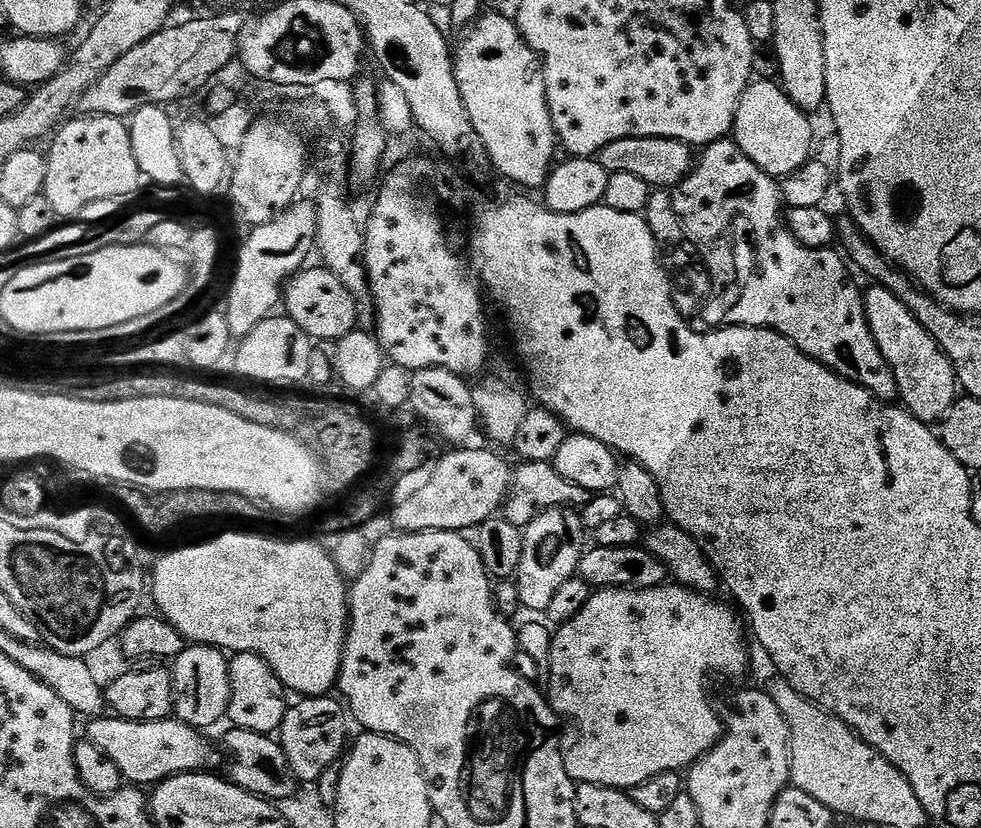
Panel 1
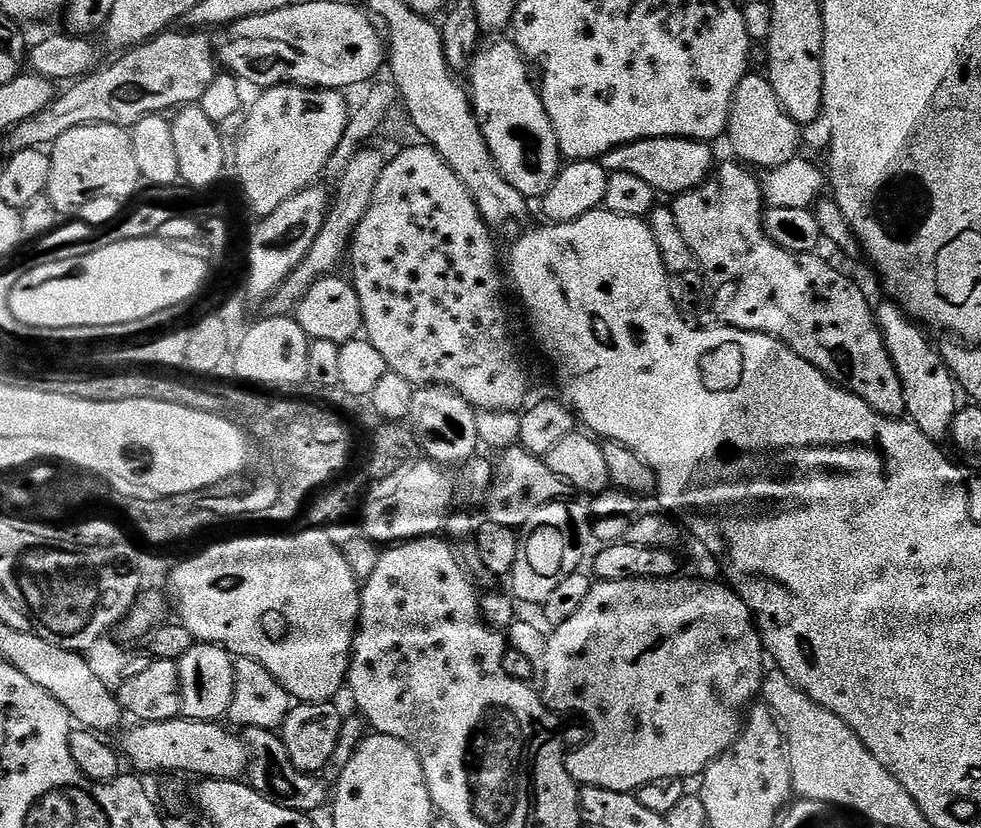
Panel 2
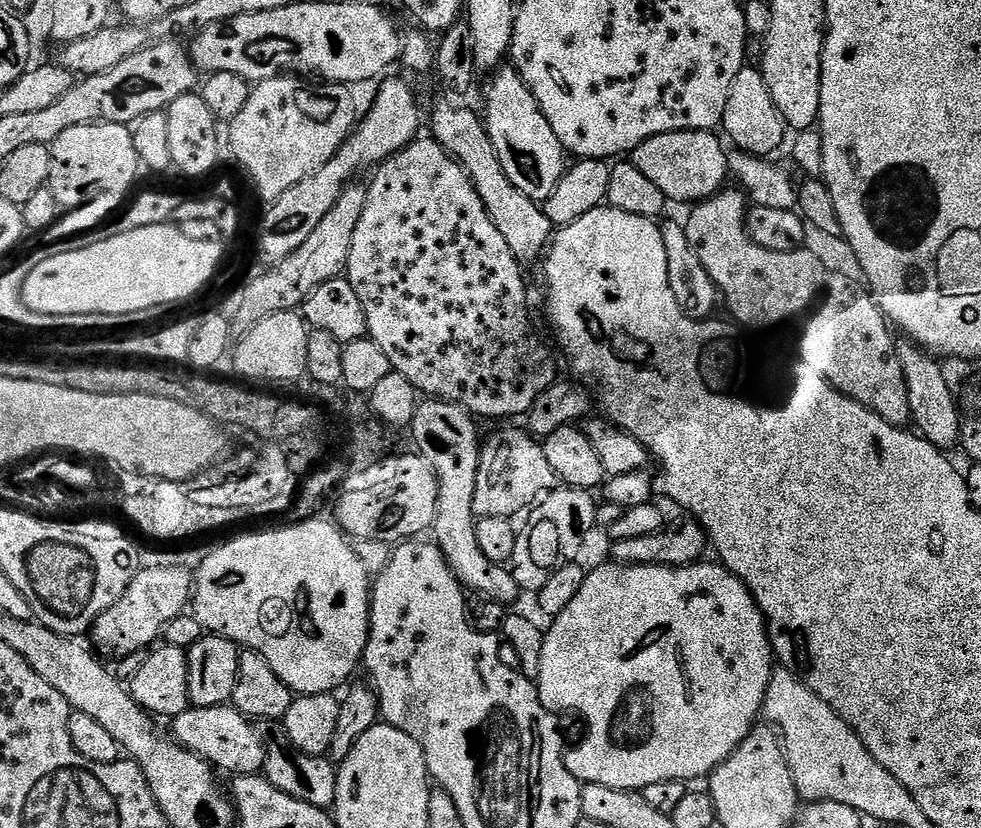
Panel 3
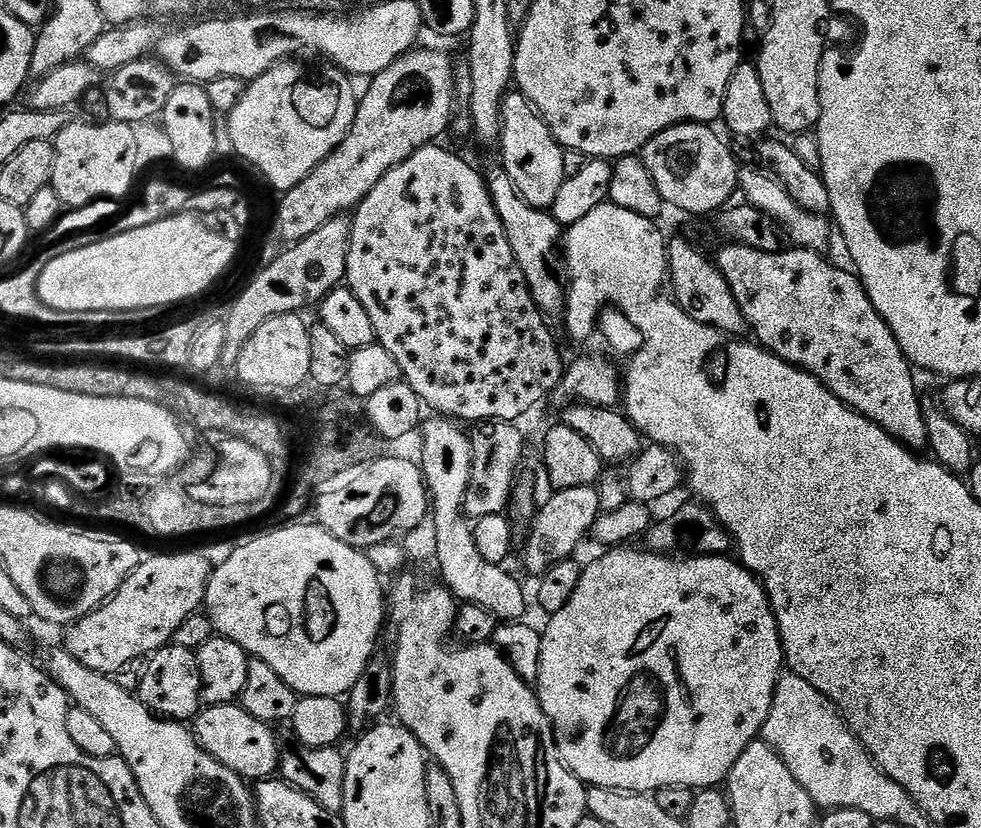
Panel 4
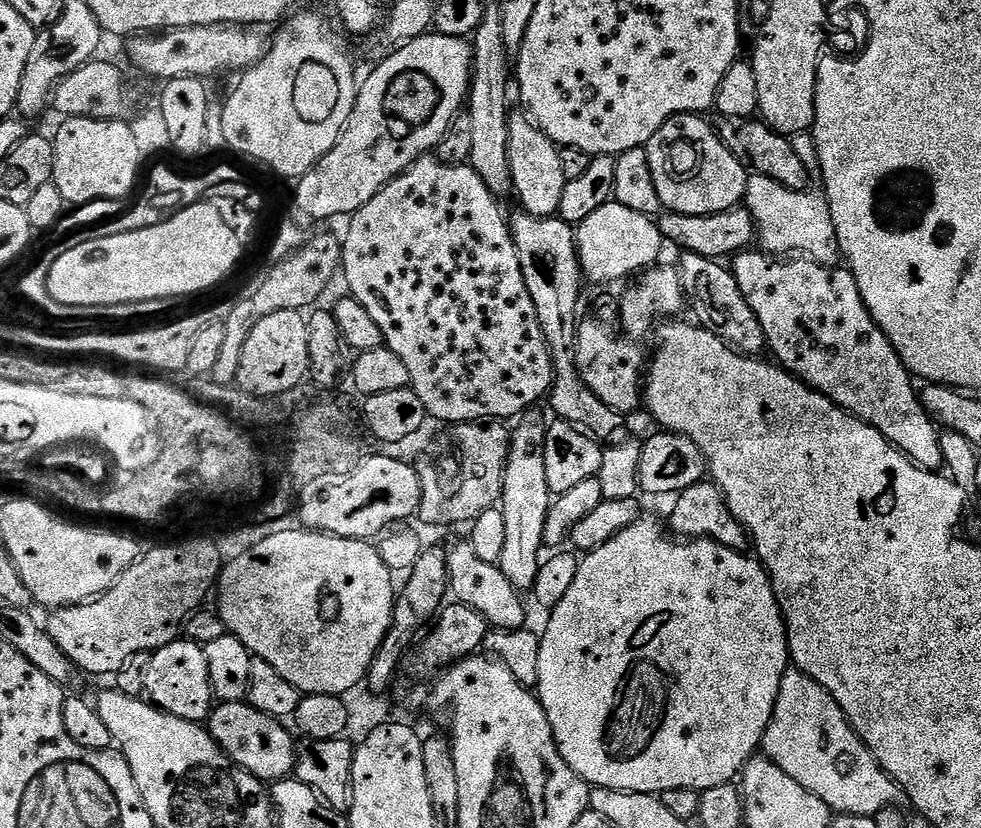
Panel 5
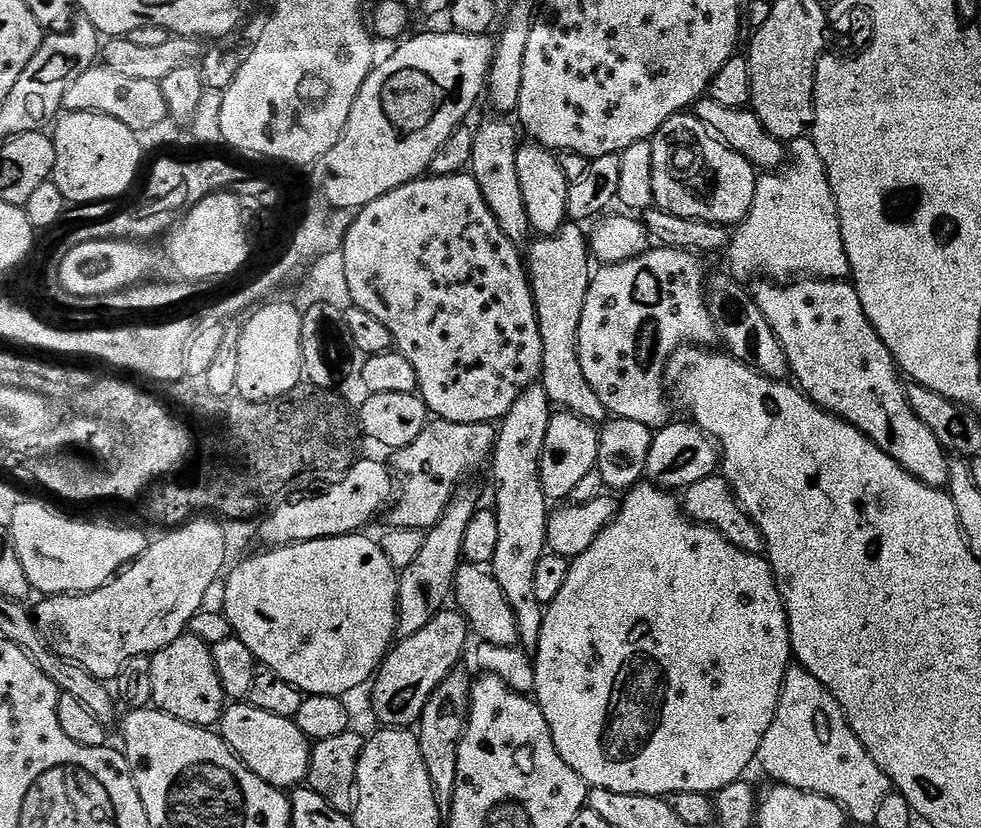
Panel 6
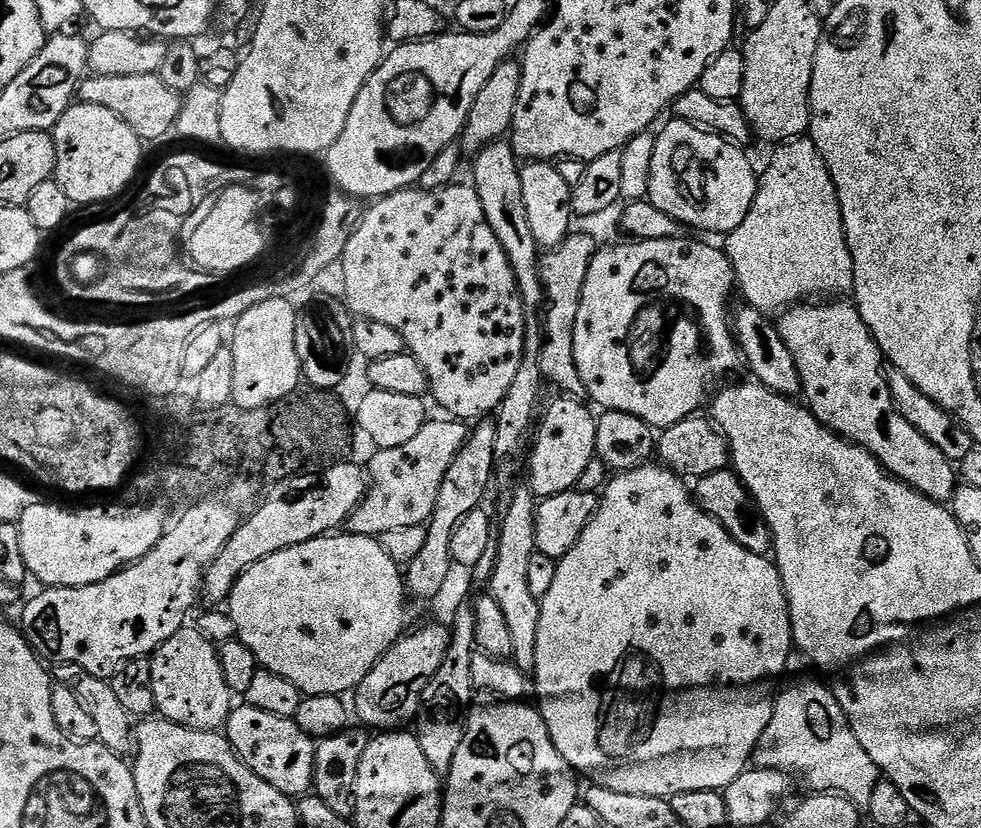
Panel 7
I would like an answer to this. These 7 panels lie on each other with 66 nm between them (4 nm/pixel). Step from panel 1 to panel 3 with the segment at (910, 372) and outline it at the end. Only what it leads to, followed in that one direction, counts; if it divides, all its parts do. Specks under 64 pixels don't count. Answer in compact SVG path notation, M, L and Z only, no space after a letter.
M911 342L901 343L899 350L902 370L906 374L910 394L911 423L915 431L941 450L957 447L960 444L962 431L960 408L956 405L956 396L952 393L951 386L948 385L947 374L940 369L941 361L931 352L925 352L923 348Z

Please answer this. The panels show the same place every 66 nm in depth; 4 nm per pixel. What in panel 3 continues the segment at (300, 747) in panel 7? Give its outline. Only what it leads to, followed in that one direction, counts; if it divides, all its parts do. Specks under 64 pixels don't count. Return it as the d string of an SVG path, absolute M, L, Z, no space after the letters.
M231 703L193 708L189 706L171 721L172 732L177 744L187 752L201 756L213 769L221 773L232 772L233 777L254 776L264 771L265 737L256 733L257 725L244 716Z

